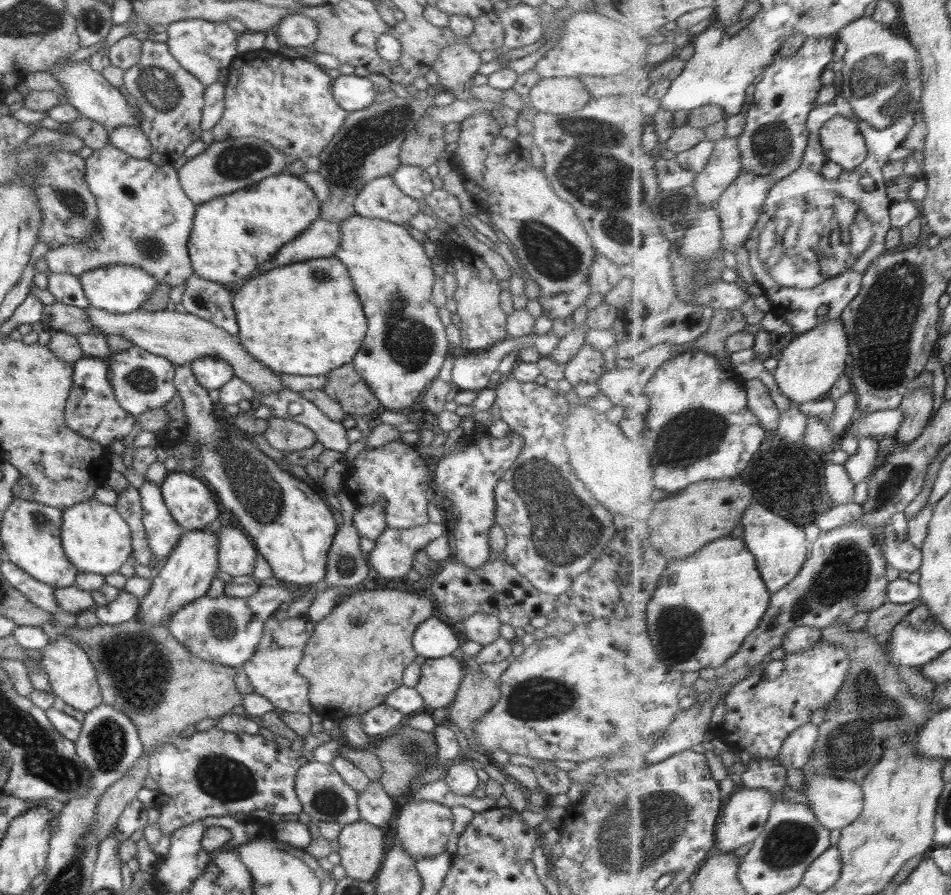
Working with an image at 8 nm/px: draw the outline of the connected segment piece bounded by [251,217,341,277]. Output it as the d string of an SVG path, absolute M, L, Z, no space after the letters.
M318 217L294 240L284 244L271 263L264 264L264 268L256 269L251 276L260 274L260 270L267 270L266 266L272 266L273 269L274 266L286 266L309 259L335 257L340 241L339 221Z

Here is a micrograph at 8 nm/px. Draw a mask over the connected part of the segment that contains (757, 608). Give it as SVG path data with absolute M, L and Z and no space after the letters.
M726 536L686 560L670 561L646 613L659 657L684 673L725 666L760 628L772 597L746 540Z

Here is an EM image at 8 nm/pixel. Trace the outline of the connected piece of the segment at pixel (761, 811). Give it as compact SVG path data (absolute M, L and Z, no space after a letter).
M746 787L735 789L726 806L724 816L721 816L721 823L717 831L716 849L718 852L732 853L736 848L742 848L750 842L754 843L763 834L775 806L776 798L770 790Z

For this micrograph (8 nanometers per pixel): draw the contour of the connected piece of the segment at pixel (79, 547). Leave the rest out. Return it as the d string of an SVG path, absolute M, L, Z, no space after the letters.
M95 498L73 504L62 510L61 543L68 560L78 571L106 576L118 572L130 553L131 530L115 506L104 504Z

